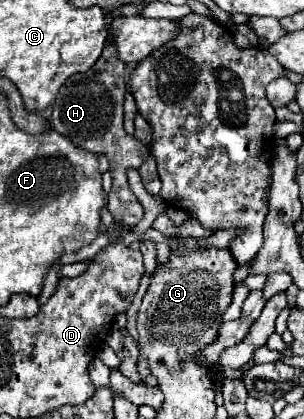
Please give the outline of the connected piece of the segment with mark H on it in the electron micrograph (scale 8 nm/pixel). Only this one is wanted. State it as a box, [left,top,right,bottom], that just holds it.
[51,35,149,227]

